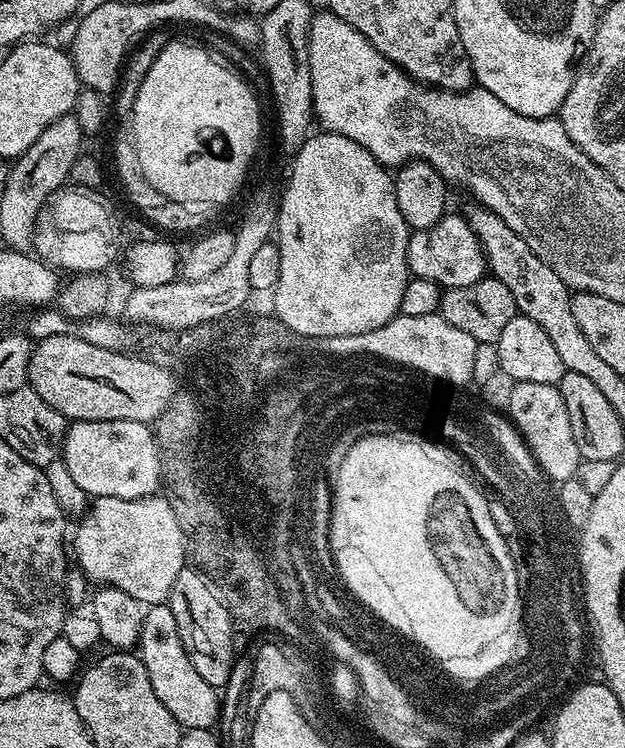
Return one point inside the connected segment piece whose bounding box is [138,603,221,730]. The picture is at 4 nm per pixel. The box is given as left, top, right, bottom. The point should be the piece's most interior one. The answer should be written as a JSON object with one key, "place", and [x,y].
{"place":[195,704]}

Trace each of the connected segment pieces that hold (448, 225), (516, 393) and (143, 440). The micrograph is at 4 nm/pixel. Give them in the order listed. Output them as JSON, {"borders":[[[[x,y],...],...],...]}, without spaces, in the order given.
{"borders":[[[[445,214],[434,226],[415,229],[408,238],[408,271],[412,276],[426,278],[447,290],[458,286],[470,286],[483,280],[486,261],[480,240],[470,230],[463,215]]],[[[515,382],[511,385],[512,389],[508,392],[508,410],[506,409],[507,415],[510,417],[512,424],[515,425],[515,430],[522,437],[523,443],[526,445],[532,460],[535,463],[535,467],[541,472],[544,471],[544,476],[549,481],[565,481],[571,480],[576,475],[578,466],[580,465],[580,451],[578,450],[578,442],[574,442],[574,429],[570,426],[570,413],[566,410],[566,402],[562,402],[562,394],[560,393],[559,387],[555,384],[547,384],[546,382]]],[[[78,420],[69,423],[68,432],[64,435],[64,447],[62,449],[62,459],[66,470],[70,470],[70,474],[74,477],[74,482],[78,482],[78,486],[82,486],[82,490],[90,498],[109,496],[110,498],[122,499],[142,499],[144,497],[157,495],[161,491],[162,483],[162,462],[159,454],[160,445],[156,442],[153,429],[149,425],[142,422],[126,422],[125,420]]]]}

